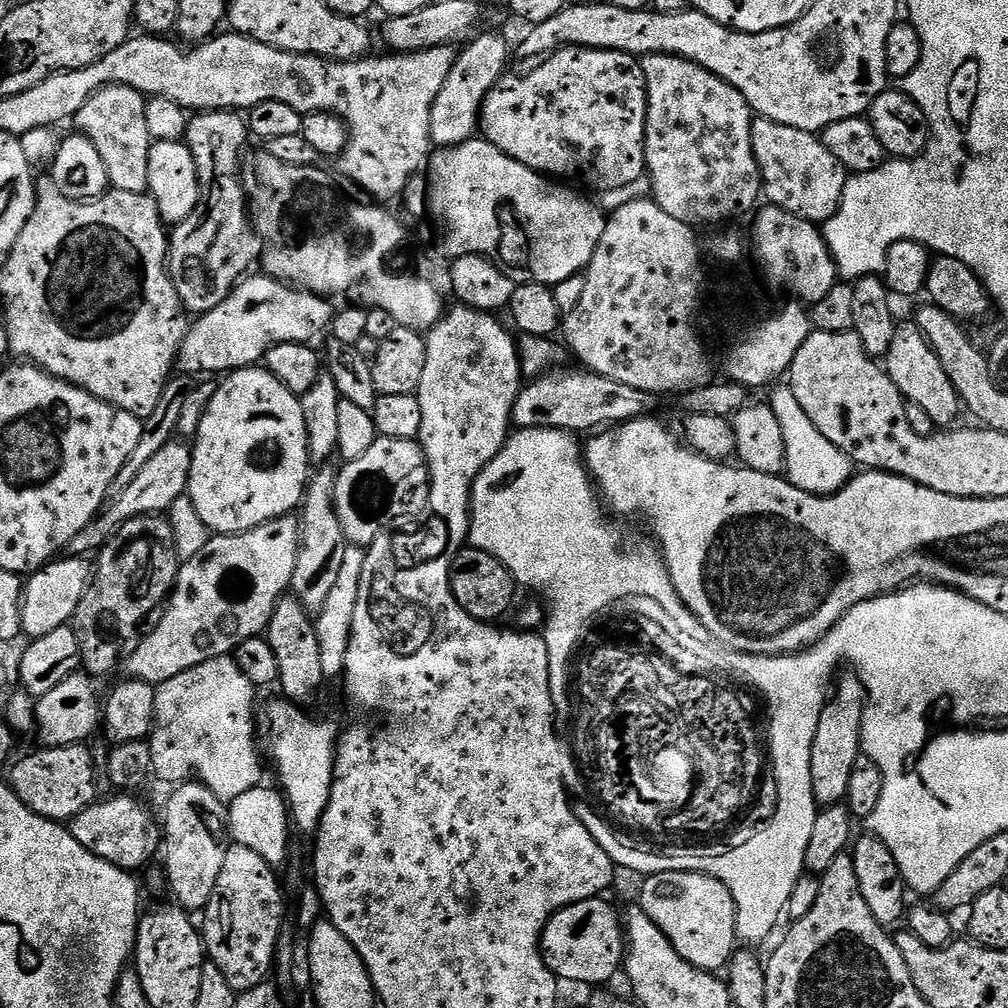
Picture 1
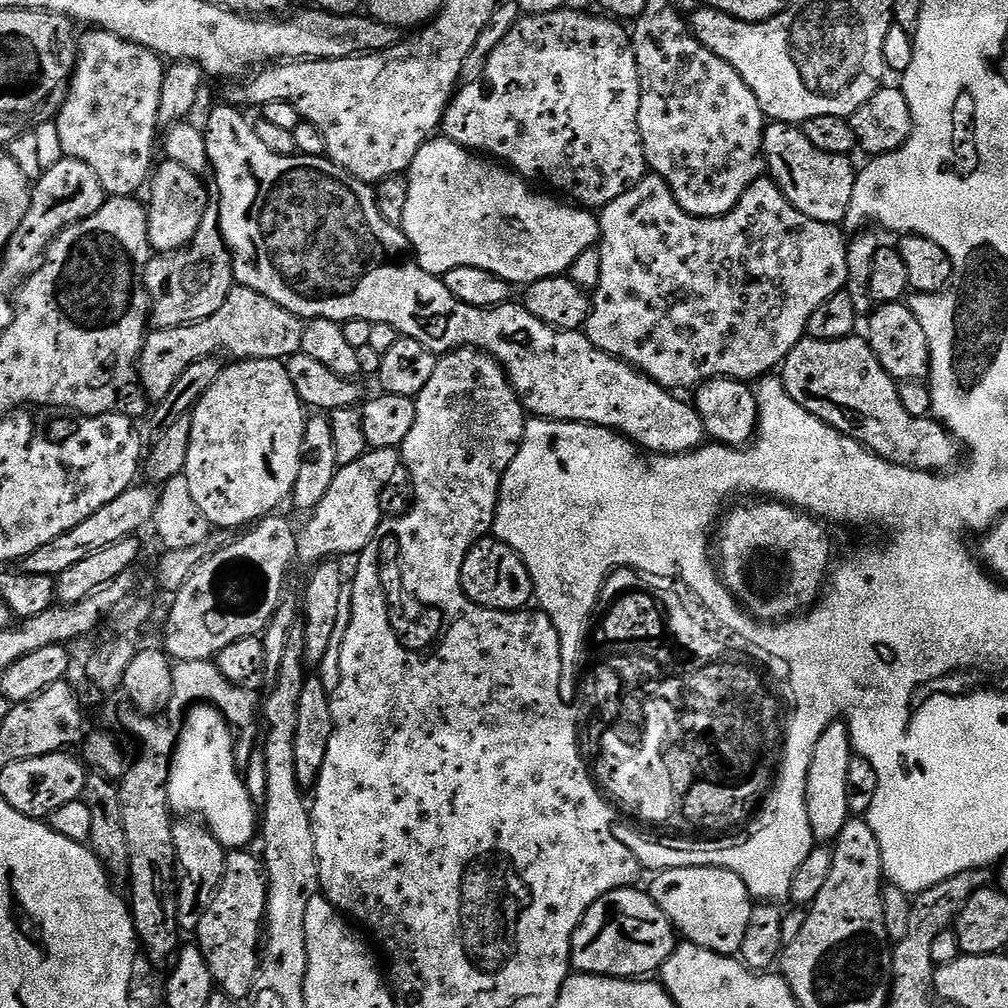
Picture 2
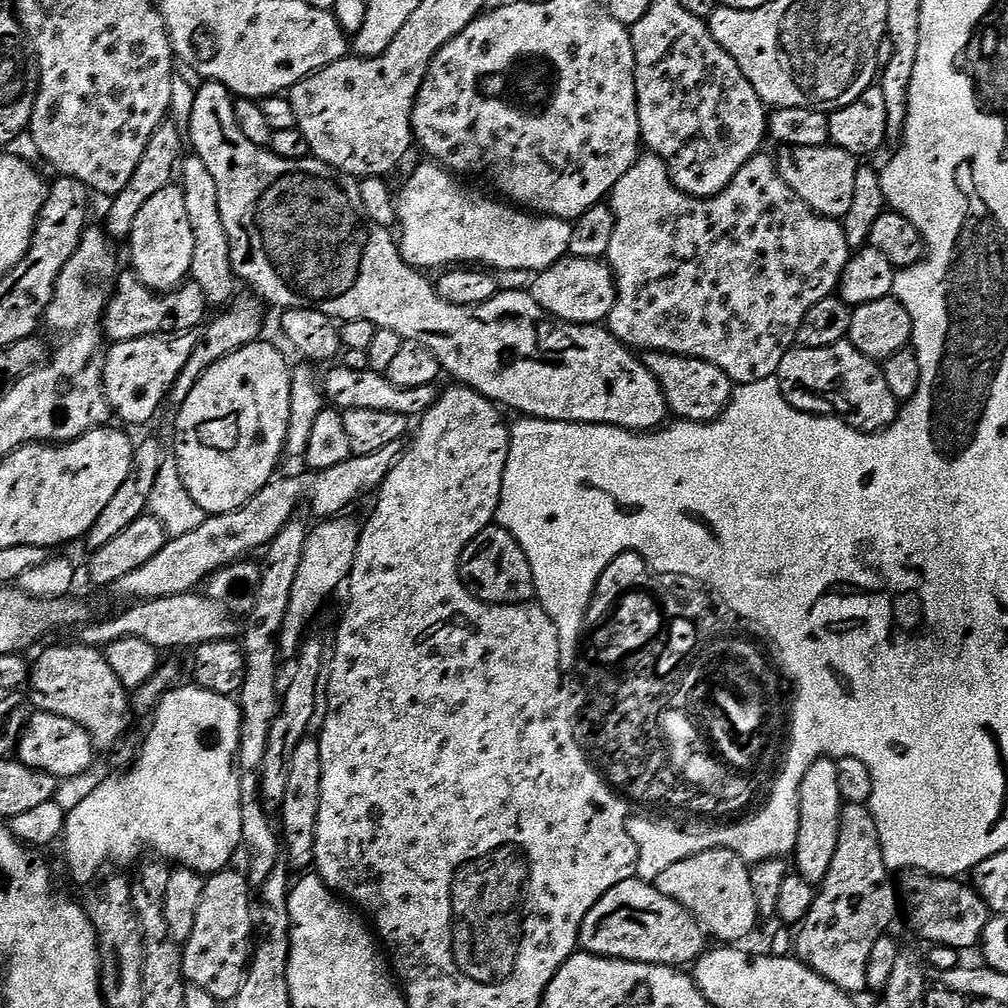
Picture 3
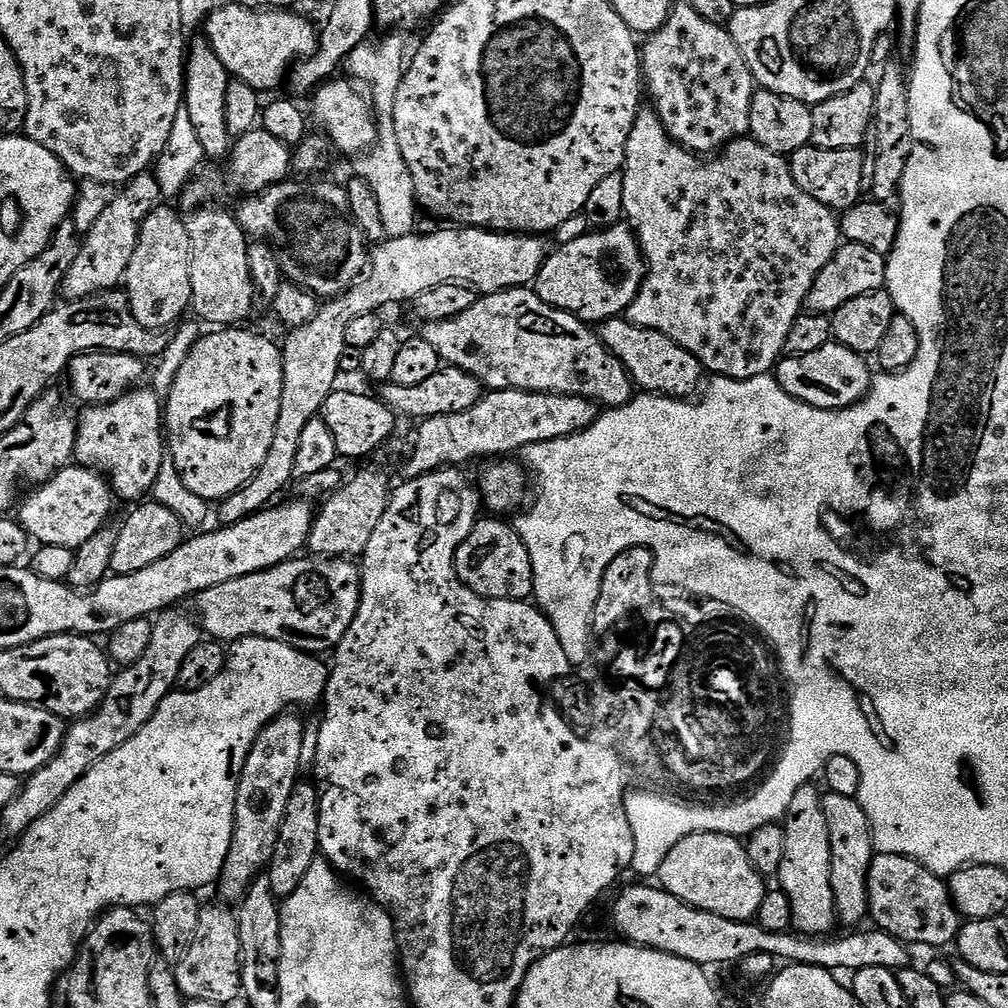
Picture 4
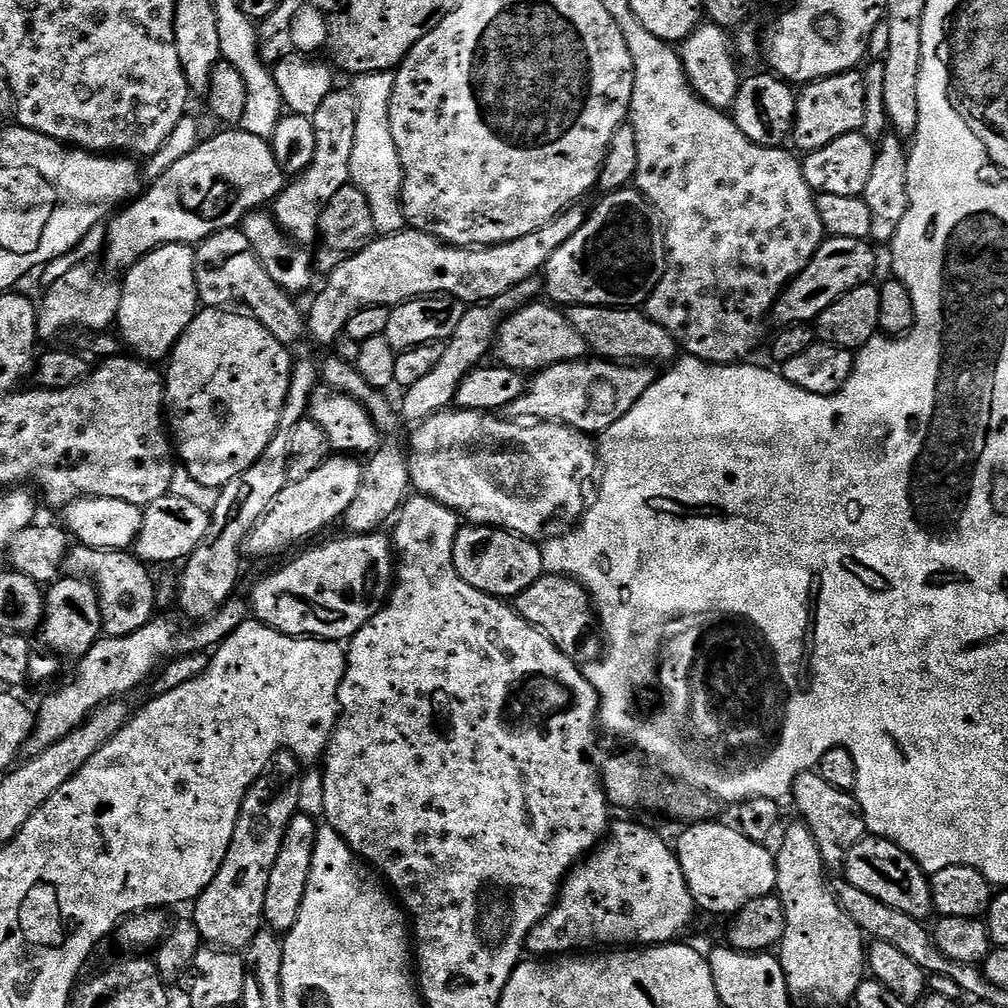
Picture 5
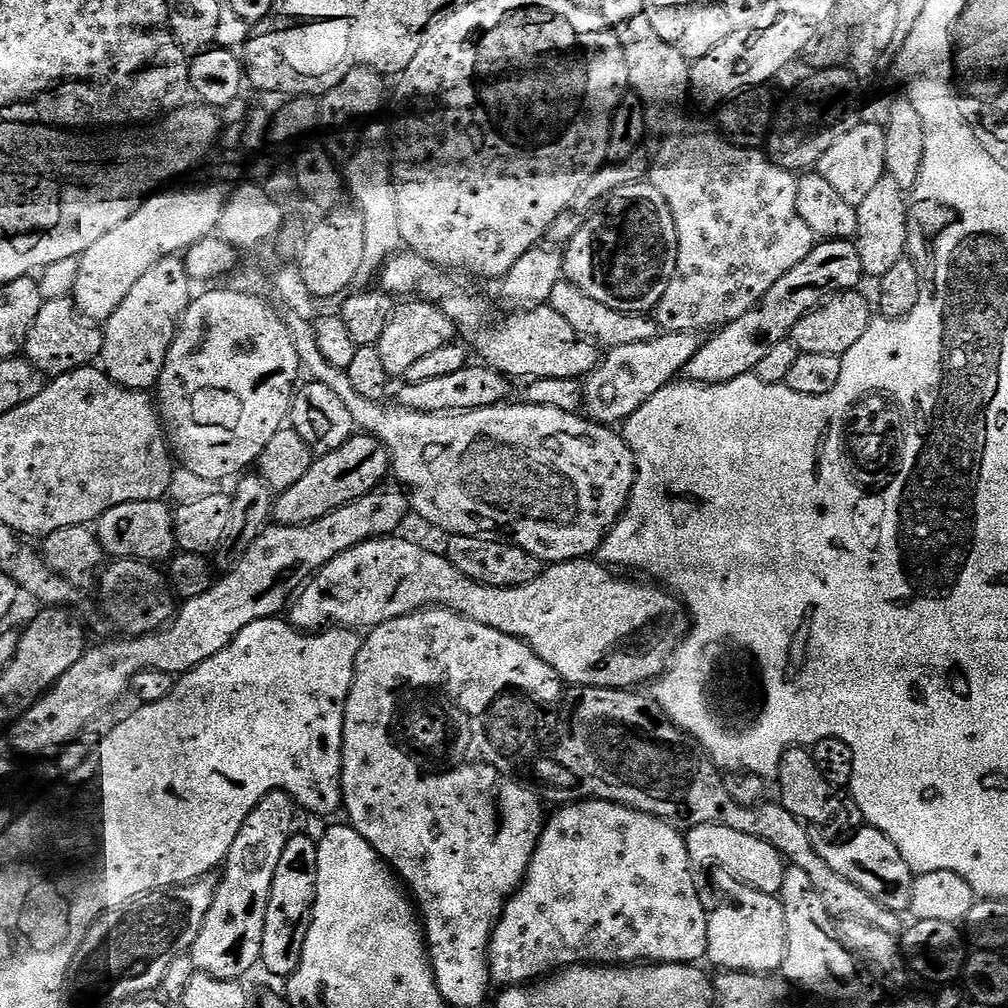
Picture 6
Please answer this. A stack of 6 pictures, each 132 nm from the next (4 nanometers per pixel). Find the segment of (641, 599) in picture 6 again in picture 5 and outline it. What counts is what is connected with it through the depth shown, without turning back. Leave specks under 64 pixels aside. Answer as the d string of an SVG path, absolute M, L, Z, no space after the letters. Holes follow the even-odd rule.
M379 531L367 532L364 536L344 534L341 540L320 544L309 552L293 558L289 564L281 566L277 572L264 576L252 588L250 612L255 619L275 632L287 636L315 638L347 642L355 636L374 614L384 606L394 583L394 549L391 539ZM545 574L540 577L534 586L522 590L520 596L515 597L514 607L516 612L526 618L539 632L545 632L571 660L587 662L599 657L602 652L602 640L599 635L588 632L594 628L594 609L583 584L570 580L567 576L553 576Z

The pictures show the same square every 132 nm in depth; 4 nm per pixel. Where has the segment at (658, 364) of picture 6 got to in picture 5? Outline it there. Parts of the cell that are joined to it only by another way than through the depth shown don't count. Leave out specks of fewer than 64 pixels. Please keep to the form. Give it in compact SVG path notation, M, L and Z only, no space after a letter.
M585 358L561 362L549 368L541 368L531 377L524 392L514 402L510 402L506 409L509 420L517 422L555 422L565 424L579 432L591 436L598 436L609 429L614 422L624 417L634 408L634 403L646 394L646 390L653 385L657 378L657 371L648 364L629 364L626 362L607 361L603 358Z

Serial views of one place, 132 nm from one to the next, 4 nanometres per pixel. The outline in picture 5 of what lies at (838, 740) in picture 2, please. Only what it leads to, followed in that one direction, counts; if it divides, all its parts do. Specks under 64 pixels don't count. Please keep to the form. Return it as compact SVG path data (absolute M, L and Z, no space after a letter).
M795 822L783 829L780 849L775 849L776 891L786 914L786 930L778 945L780 965L786 974L788 991L793 997L813 996L828 1004L844 1004L855 1001L858 986L866 978L866 937L858 925L842 910L836 900L833 885L828 884L829 869L824 867L824 859L814 842L814 834L802 822Z

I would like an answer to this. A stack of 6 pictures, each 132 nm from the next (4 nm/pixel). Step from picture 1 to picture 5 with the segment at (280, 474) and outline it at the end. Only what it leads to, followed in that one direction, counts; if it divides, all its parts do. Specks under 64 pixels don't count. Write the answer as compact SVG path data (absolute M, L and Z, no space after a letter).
M205 307L203 310L197 311L196 317L190 322L190 326L186 326L182 338L178 338L178 342L172 347L172 355L166 364L168 372L166 368L166 379L164 381L166 416L170 421L170 436L174 441L179 463L191 476L198 478L198 482L202 482L202 486L219 489L223 488L226 482L242 475L264 453L266 446L270 446L274 434L280 428L280 415L282 414L282 406L286 402L294 363L294 356L288 353L291 352L289 345L278 342L278 338L274 338L274 334L270 334L270 330L266 330L266 326L258 323L251 314L245 314L243 311L240 311L241 313L232 311L236 310Z

